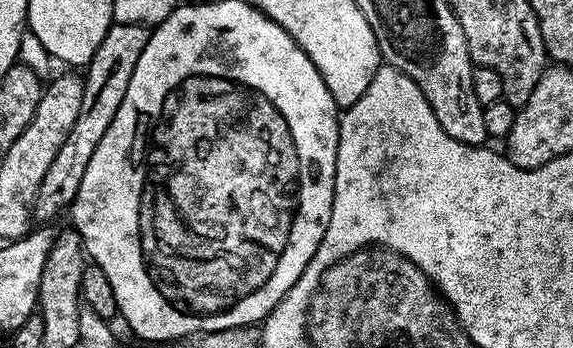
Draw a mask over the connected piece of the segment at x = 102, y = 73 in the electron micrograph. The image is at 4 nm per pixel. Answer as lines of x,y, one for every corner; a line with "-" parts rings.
115,23
104,35
100,47
96,47
89,65
84,69
84,99
80,103
80,116
72,131
68,131
68,139
64,139
60,151
56,151
56,159
52,159
44,174
44,183
40,183
34,204
35,222
53,222
58,208
66,211
73,205
80,183
84,180
84,171
88,171
88,163
92,155
96,155
96,147
100,147
104,131
112,127
112,119
116,119
116,111
120,111
120,103
124,103
124,91
128,91
128,83
132,83
132,71
136,71
136,62
140,60
150,34
151,30
144,25

